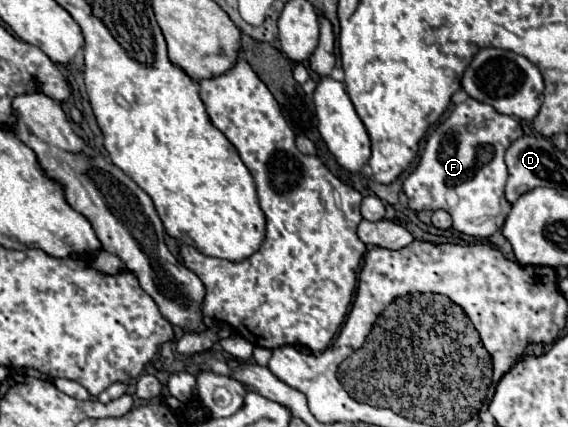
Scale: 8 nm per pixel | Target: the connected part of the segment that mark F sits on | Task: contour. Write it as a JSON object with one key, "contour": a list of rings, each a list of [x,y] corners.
{"contour":[[[471,97],[459,103],[451,115],[429,133],[417,167],[403,181],[409,207],[415,211],[443,209],[451,215],[455,231],[477,239],[489,239],[501,229],[511,209],[503,193],[503,155],[521,135],[521,125],[513,117],[497,113],[491,105]]]}

